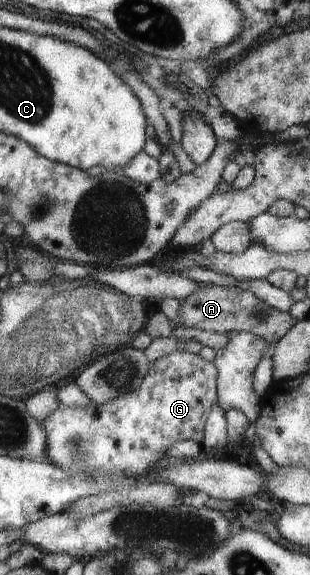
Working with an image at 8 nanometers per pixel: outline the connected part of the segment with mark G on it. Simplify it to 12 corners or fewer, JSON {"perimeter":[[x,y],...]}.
{"perimeter":[[173,351],[133,391],[41,421],[65,473],[139,475],[200,444],[216,368]]}

